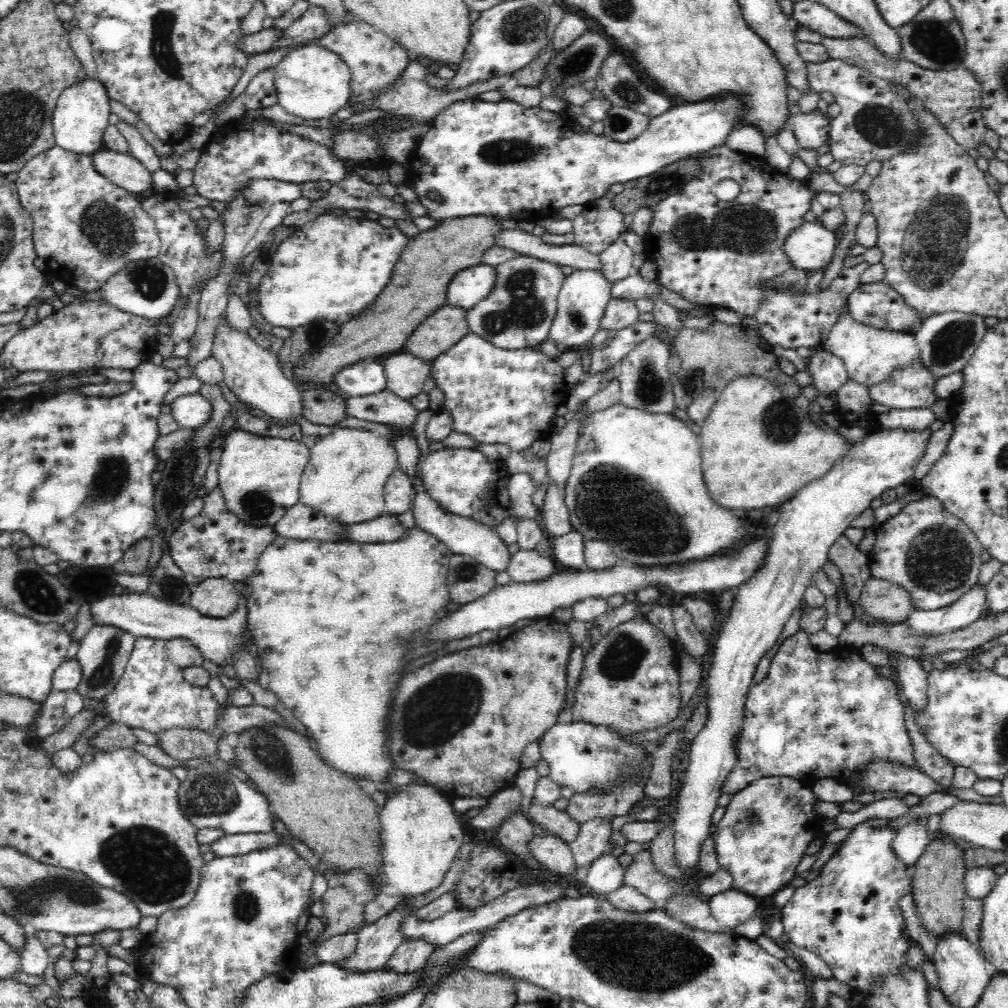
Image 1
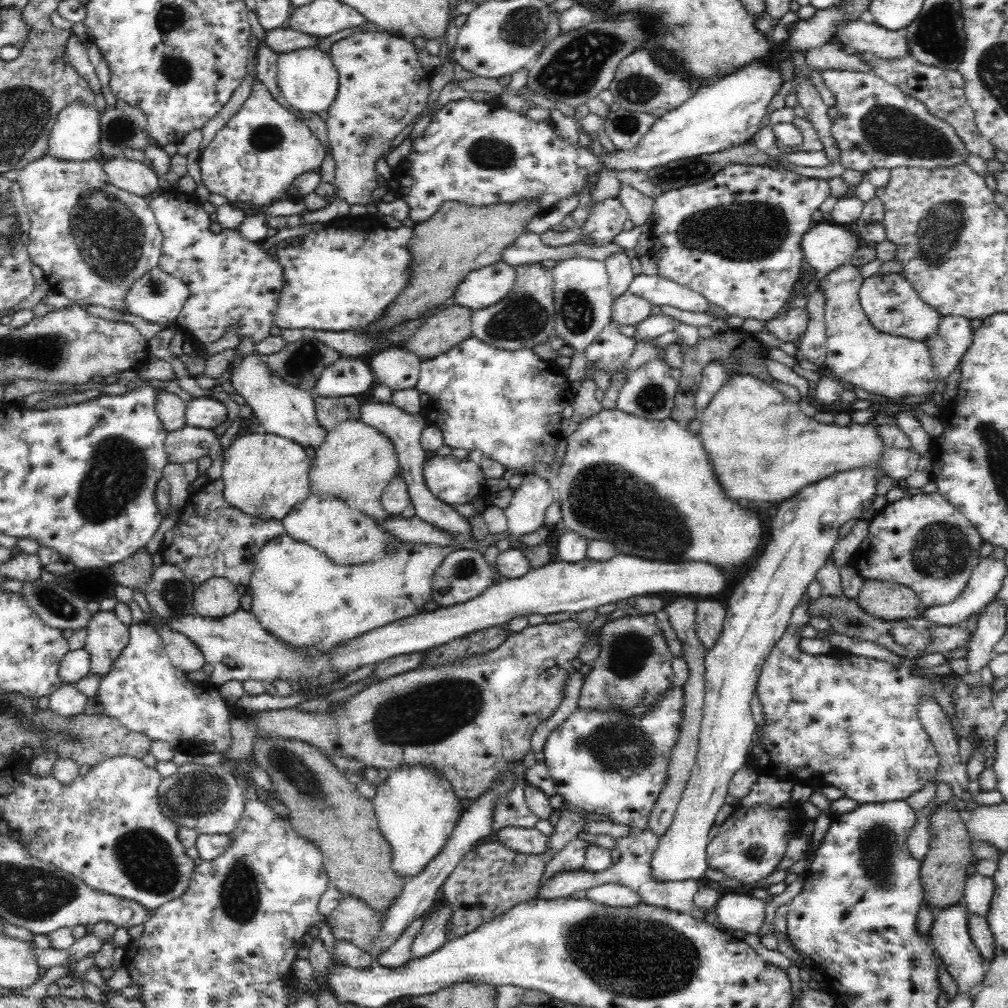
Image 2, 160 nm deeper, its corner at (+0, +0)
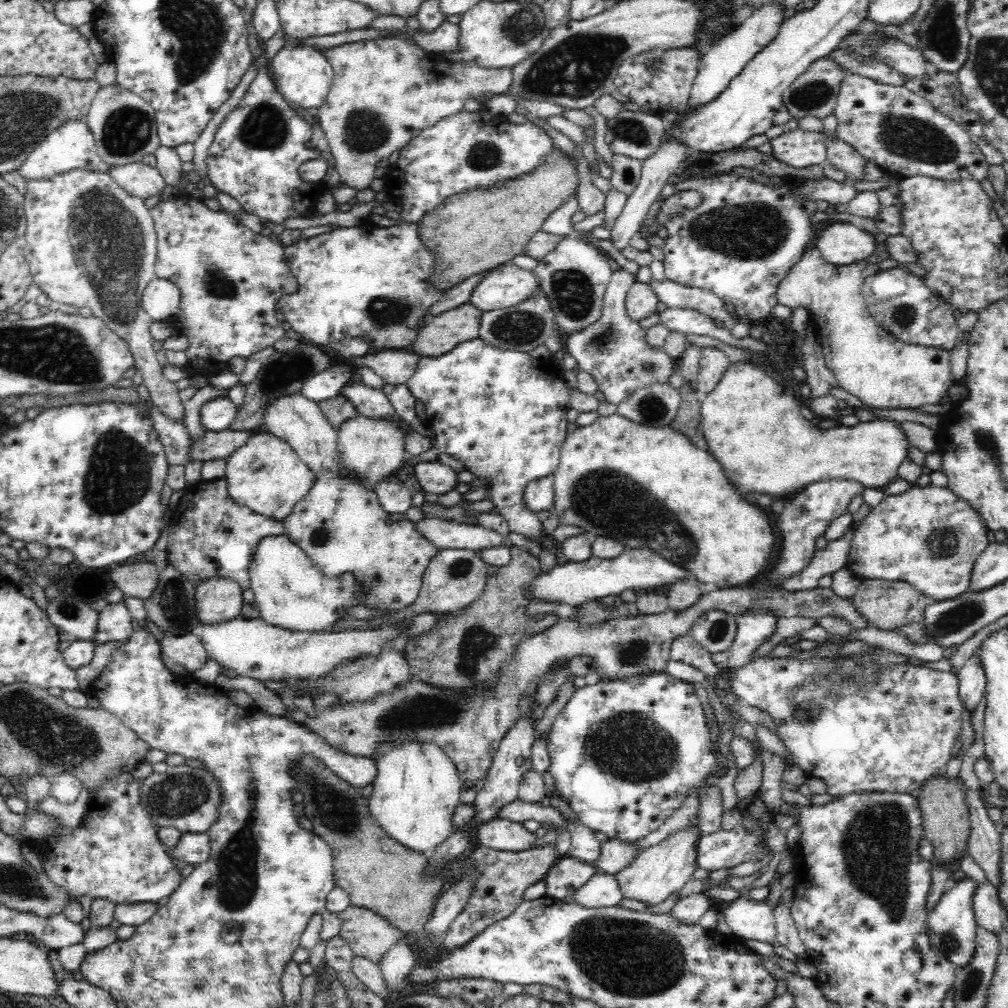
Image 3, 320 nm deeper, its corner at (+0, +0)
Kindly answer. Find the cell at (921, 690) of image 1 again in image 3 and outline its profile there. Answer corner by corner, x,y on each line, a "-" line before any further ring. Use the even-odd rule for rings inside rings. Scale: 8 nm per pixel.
968,789
966,793
966,802
970,809
971,831
967,840
967,852
972,856
976,864
983,870
988,884
992,884
998,892
1002,888
1001,883
1001,838
1000,832
996,831
996,826
990,821
986,806
980,799
980,793
977,790

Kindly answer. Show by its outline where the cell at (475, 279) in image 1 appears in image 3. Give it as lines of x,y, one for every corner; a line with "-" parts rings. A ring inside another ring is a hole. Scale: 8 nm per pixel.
506,263
498,270
492,269
473,290
469,302
483,312
505,309
540,292
540,282
534,272

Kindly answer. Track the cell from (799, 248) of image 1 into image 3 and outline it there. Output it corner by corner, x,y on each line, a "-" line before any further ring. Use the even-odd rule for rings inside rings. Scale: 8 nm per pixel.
831,221
816,240
822,258
832,265
855,265
866,261
876,249
876,235
845,221

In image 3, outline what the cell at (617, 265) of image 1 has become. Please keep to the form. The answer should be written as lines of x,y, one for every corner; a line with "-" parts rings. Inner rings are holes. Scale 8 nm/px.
619,270
612,274
602,298
602,310
598,320
590,322
582,330
574,330
562,335
563,352
576,358
577,368
590,373
606,401
617,406
630,398
635,390
645,389
656,383
671,384
676,380
674,363
663,346
653,347
646,340
646,331
640,321
630,318
626,310
626,295
630,287
635,284
634,278

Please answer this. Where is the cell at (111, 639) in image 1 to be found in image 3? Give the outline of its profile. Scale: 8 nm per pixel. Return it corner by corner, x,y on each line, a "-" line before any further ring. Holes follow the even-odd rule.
125,599
108,603
99,613
98,632
93,642
97,646
110,641
127,641
134,633
132,622

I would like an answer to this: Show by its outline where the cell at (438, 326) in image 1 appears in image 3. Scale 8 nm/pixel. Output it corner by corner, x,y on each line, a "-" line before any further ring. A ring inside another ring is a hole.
468,302
437,314
419,330
410,351
436,358
458,343
478,338
482,313

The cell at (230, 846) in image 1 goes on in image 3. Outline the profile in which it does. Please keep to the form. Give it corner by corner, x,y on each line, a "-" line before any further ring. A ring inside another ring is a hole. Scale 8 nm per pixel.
180,832
180,838
172,848
166,847
166,853
172,860
182,860
193,866
206,862
209,856
209,838
205,832
184,833

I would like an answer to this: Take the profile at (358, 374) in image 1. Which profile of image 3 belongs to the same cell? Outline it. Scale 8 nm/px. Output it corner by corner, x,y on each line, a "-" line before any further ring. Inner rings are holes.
346,362
336,364
315,374
312,378
307,378
300,393
312,402
319,403
332,396
340,395
340,390
355,376
352,365

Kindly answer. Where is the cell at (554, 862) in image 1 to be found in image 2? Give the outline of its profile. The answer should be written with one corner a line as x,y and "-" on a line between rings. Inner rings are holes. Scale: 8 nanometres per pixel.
504,826
496,833
496,840
516,853
542,854
546,850
547,836
535,828

